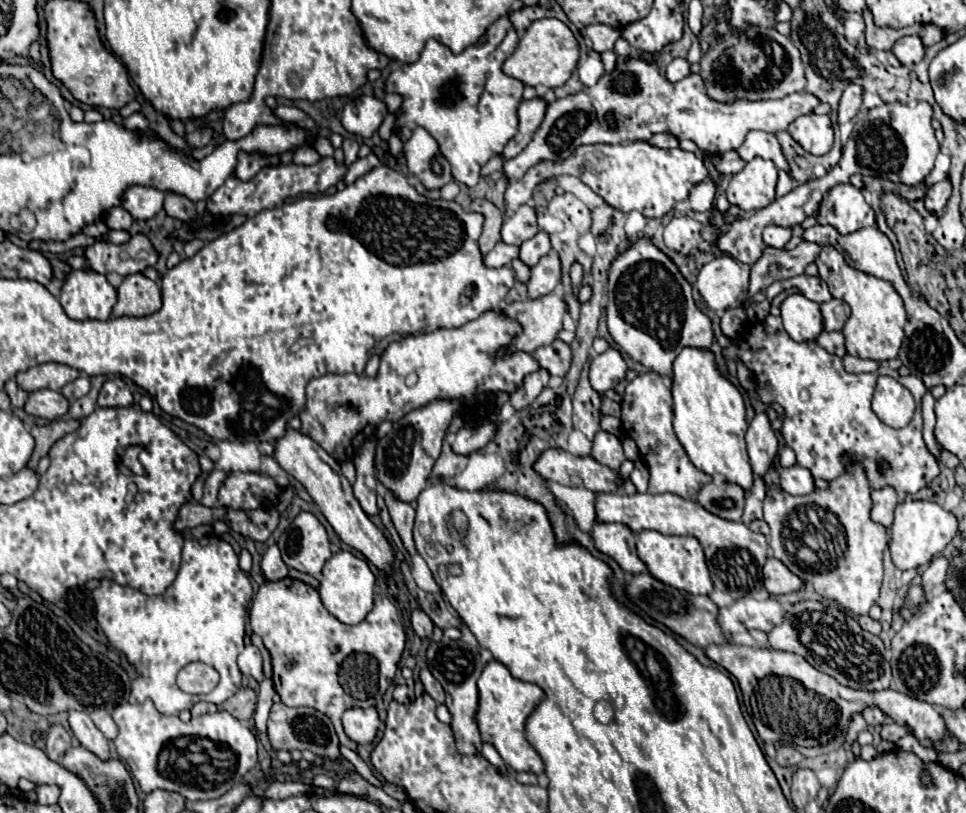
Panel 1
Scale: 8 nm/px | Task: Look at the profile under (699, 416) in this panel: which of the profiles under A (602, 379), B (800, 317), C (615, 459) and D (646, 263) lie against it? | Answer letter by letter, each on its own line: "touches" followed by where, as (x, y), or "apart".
A: apart
B: apart
C: apart
D: touches (679, 353)

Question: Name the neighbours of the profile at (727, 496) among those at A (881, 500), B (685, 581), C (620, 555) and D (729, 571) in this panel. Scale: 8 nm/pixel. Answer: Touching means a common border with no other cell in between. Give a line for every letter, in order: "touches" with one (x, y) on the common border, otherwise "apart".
A: apart
B: apart
C: apart
D: touches (713, 512)

